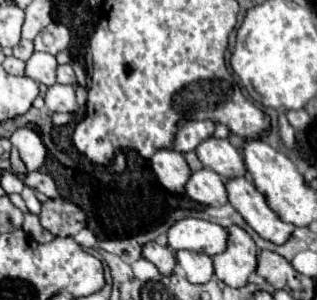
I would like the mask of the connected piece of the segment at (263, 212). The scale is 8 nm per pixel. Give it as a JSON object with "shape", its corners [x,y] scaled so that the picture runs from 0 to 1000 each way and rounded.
{"shape":[[[744,590],[713,610],[713,630],[732,690],[826,797],[858,803],[864,817],[896,817],[915,797],[934,757],[877,737],[877,717],[839,683],[839,663],[826,643],[814,643],[795,603],[776,590]]]}

